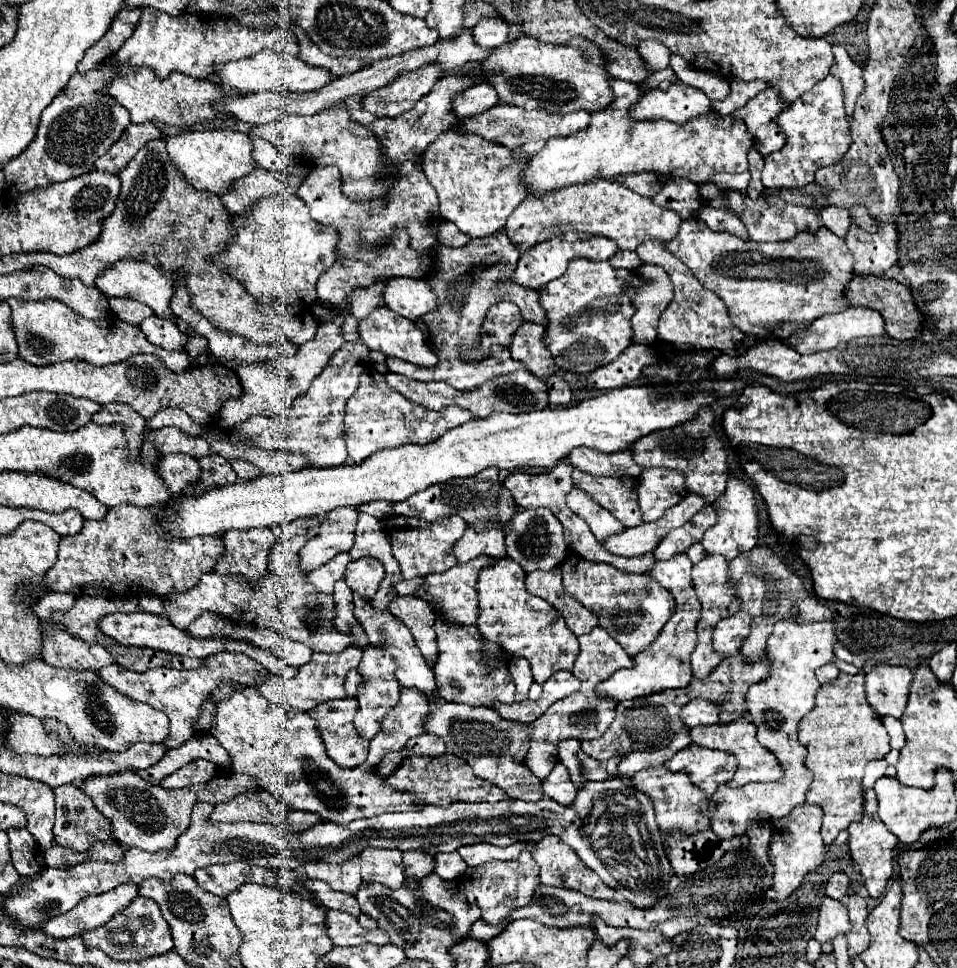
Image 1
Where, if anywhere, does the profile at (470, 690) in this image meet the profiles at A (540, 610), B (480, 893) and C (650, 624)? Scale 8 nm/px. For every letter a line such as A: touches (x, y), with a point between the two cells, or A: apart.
A: touches (479, 632)
B: apart
C: apart

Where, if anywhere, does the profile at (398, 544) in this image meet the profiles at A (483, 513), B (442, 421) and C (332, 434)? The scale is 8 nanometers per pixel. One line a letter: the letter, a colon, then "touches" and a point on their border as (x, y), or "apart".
A: touches (431, 521)
B: apart
C: apart

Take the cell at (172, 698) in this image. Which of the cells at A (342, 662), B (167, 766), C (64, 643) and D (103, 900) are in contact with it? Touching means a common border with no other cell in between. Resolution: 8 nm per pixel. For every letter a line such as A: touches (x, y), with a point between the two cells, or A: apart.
A: touches (260, 680)
B: touches (180, 745)
C: touches (106, 666)
D: apart

